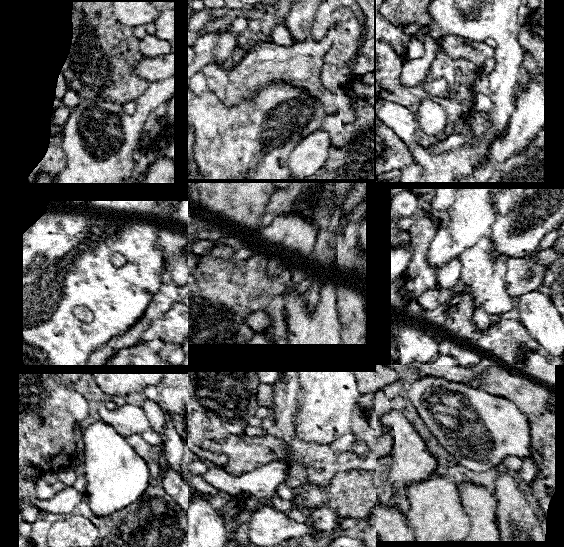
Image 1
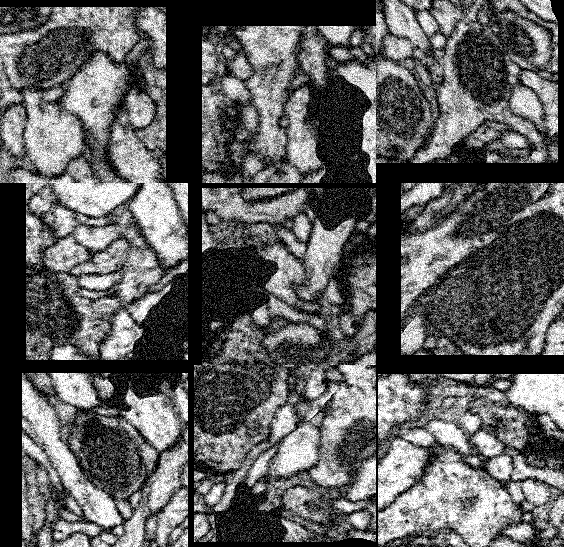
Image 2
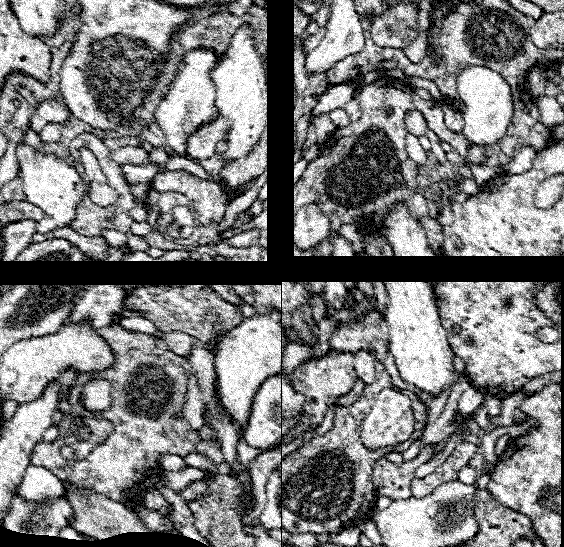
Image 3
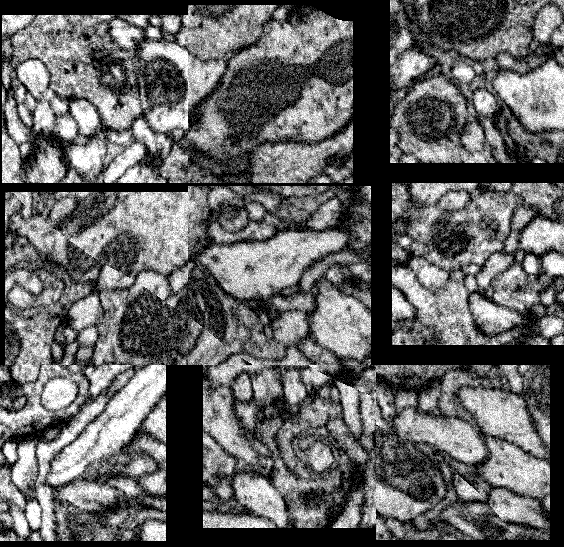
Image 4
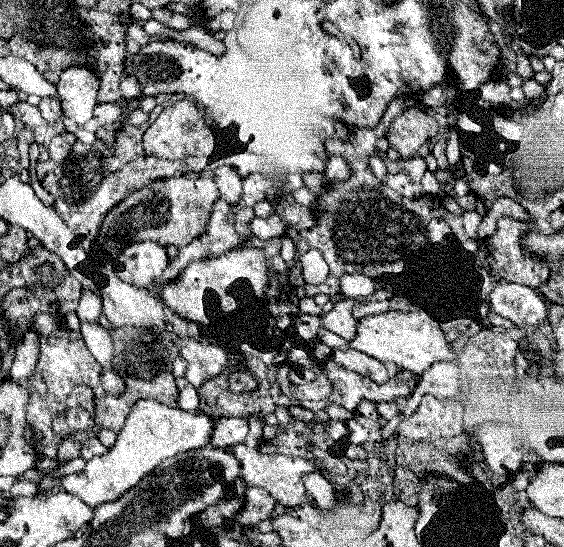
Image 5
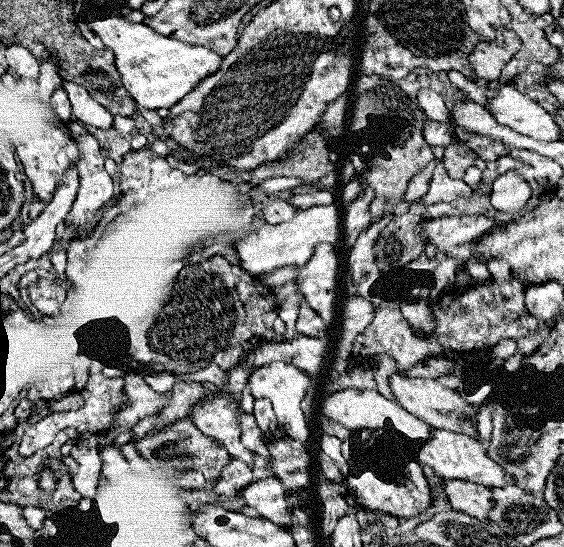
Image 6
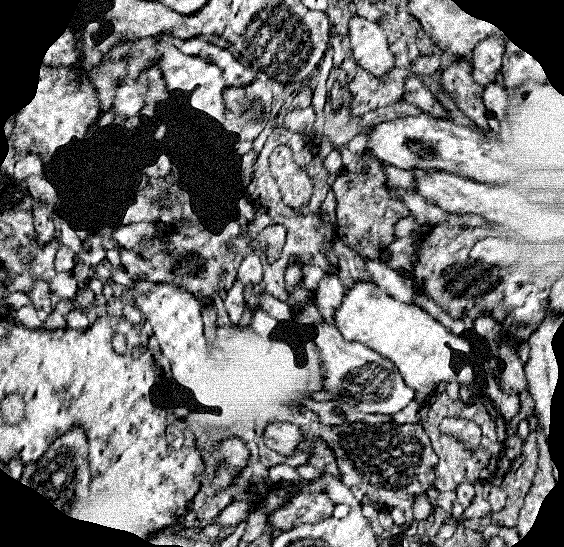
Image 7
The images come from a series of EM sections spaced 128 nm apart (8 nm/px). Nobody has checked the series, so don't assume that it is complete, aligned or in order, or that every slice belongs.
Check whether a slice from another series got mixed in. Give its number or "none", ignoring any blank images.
none

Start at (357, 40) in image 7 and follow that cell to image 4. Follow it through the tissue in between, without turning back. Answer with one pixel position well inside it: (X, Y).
(214, 410)

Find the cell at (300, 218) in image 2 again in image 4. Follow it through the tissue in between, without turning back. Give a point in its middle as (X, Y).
(337, 274)

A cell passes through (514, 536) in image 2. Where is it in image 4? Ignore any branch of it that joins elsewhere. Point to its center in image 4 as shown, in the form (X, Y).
(19, 133)

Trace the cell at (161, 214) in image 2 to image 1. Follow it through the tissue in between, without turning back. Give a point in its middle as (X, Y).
(409, 460)

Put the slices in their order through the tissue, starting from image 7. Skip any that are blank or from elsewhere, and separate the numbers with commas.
7, 3, 5, 1, 4, 6, 2

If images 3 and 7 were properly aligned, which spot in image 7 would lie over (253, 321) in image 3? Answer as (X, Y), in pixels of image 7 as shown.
(327, 290)

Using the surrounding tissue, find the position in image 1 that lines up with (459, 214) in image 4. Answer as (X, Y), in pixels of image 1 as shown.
(203, 401)

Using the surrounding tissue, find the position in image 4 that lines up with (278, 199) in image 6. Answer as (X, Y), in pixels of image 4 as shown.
(269, 216)

